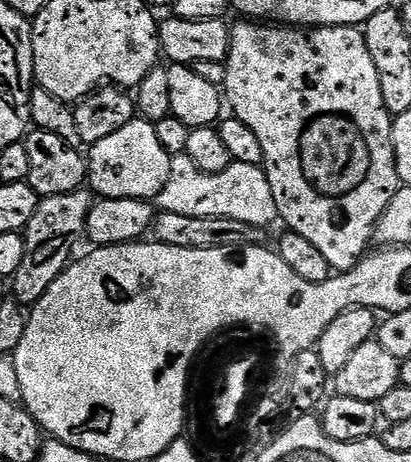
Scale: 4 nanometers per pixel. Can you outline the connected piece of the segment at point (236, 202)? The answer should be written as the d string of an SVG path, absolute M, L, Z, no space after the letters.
M184 154L173 157L167 186L163 186L155 204L162 212L187 214L187 218L231 218L264 229L279 220L275 194L271 194L271 182L262 165L234 162L227 170L211 173L201 170Z

